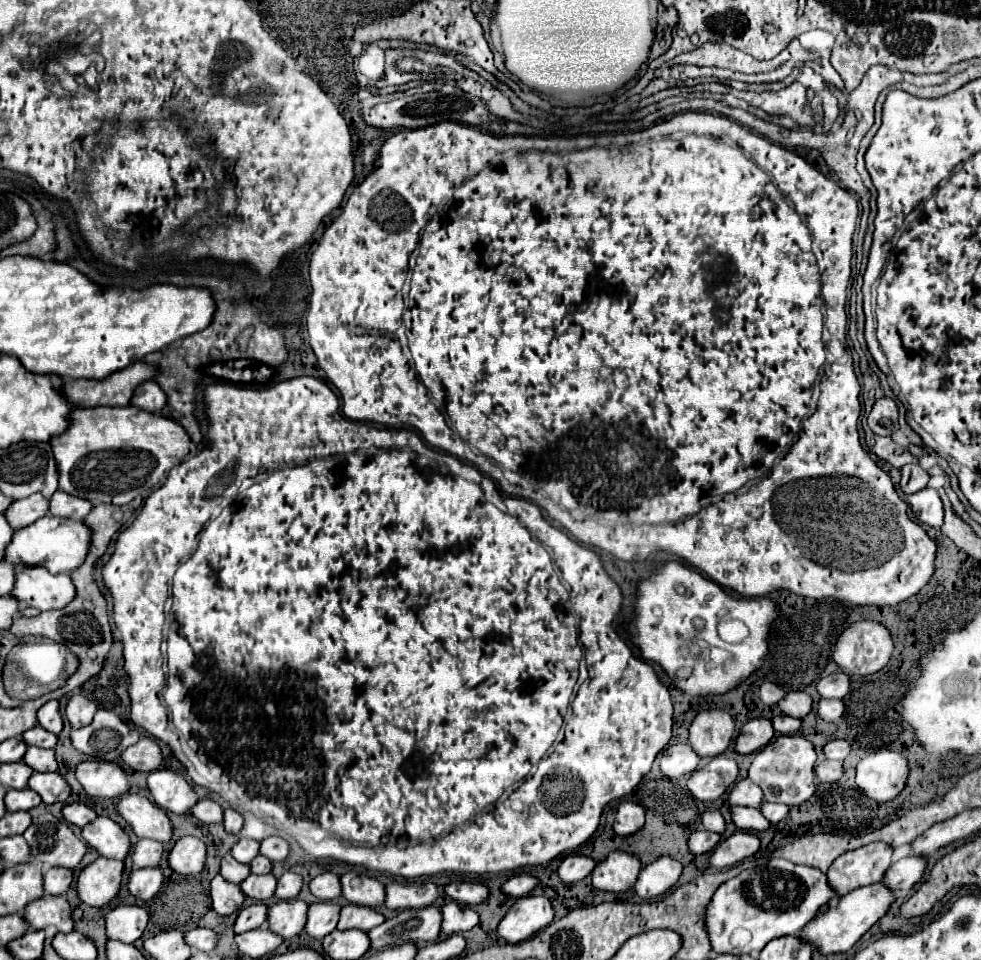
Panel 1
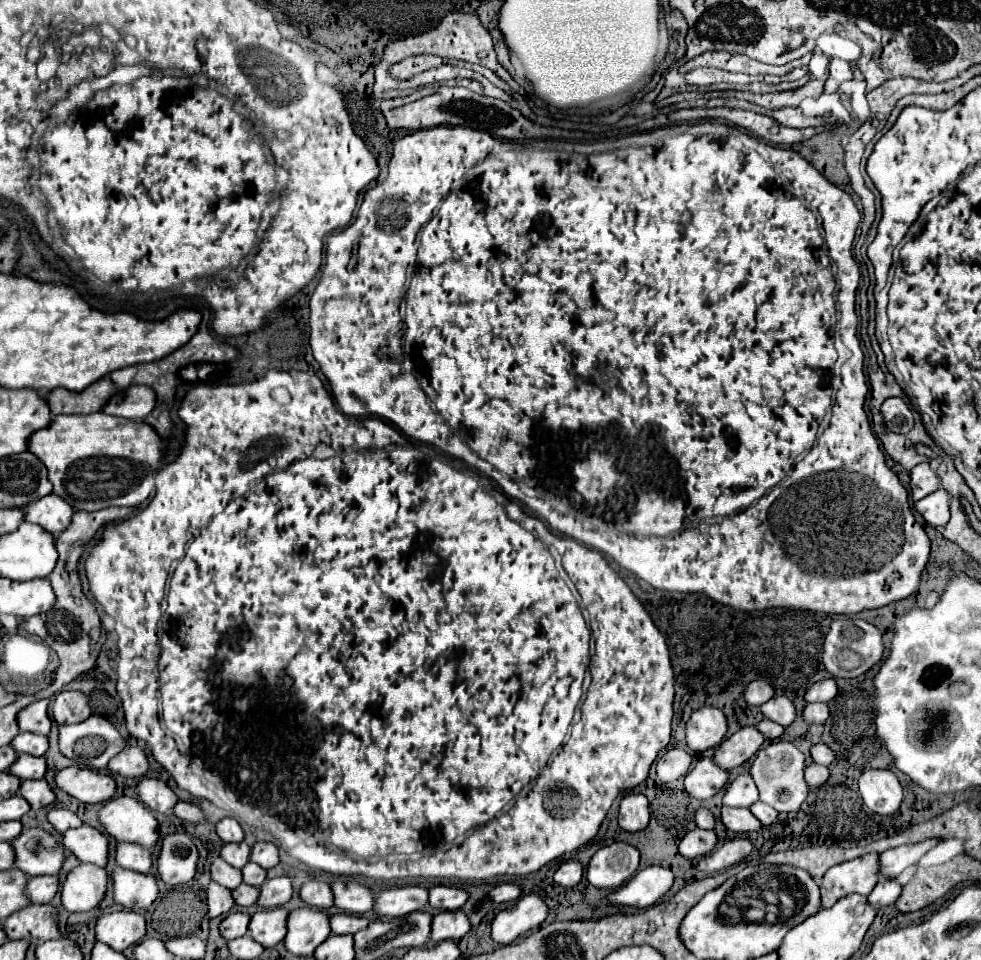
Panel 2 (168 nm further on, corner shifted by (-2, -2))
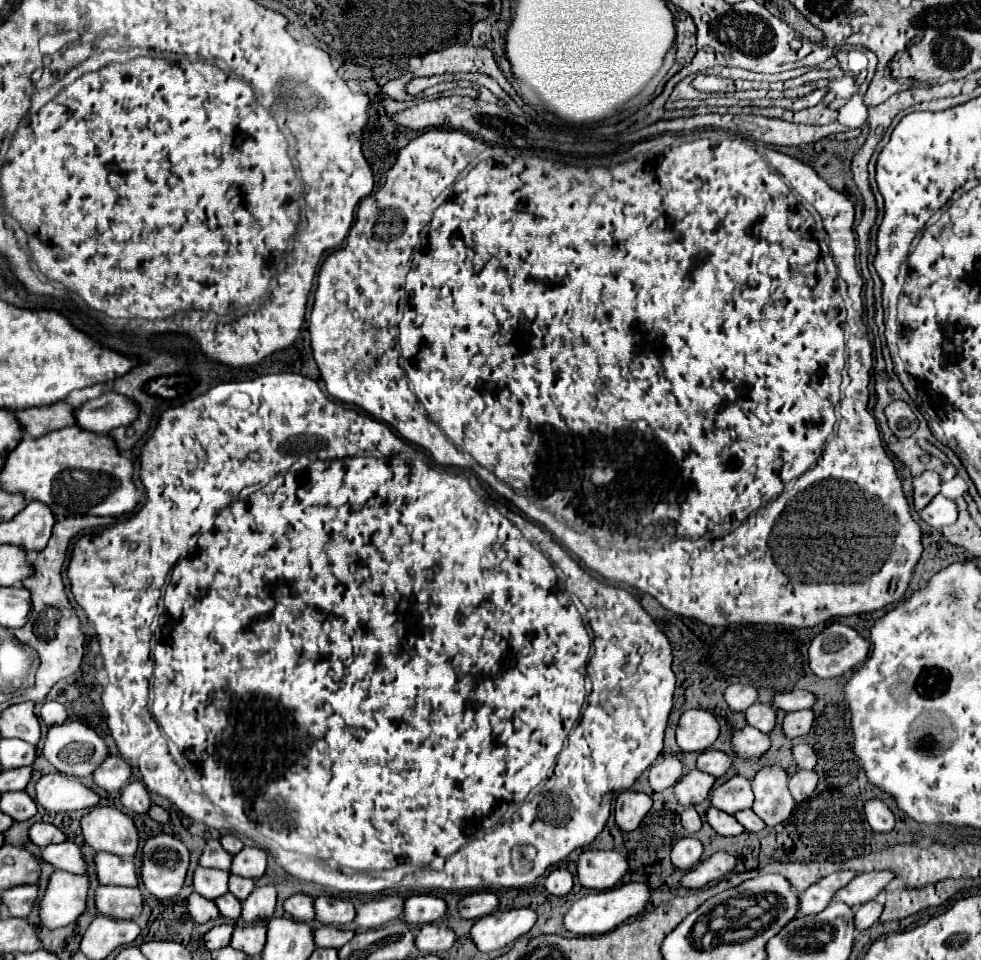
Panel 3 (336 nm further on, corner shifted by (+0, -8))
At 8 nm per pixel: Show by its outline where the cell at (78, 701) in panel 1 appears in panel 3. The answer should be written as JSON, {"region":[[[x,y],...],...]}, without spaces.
{"region":[[[49,700],[49,702],[45,702],[45,704],[41,706],[41,714],[39,714],[39,716],[41,716],[41,720],[43,720],[47,726],[63,724],[63,722],[67,720],[67,710],[65,710],[63,704]]]}

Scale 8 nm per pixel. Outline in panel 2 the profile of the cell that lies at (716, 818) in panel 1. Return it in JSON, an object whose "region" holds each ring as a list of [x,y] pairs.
{"region":[[[699,808],[695,814],[695,824],[705,830],[715,830],[715,816],[707,808]]]}

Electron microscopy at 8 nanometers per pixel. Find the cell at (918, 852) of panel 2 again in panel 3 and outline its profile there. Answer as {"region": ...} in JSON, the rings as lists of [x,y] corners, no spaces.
{"region":[[[885,870],[885,872],[869,872],[869,874],[859,874],[855,876],[847,886],[837,890],[833,900],[845,902],[847,906],[859,906],[863,902],[873,900],[885,886],[891,882],[895,876]]]}

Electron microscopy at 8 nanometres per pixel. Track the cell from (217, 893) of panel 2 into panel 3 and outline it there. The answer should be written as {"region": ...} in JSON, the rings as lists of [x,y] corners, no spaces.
{"region":[[[195,892],[187,898],[187,914],[197,924],[203,924],[203,922],[219,918],[217,906],[211,900],[207,900],[207,898],[203,898],[203,896],[195,894]]]}

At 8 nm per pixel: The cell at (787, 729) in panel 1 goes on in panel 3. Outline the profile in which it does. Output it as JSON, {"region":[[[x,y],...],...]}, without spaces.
{"region":[[[745,726],[731,734],[731,750],[737,758],[759,758],[769,750],[769,736]]]}

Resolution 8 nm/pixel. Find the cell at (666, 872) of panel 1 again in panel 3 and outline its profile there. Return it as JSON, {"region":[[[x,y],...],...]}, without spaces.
{"region":[[[631,882],[631,884],[623,884],[621,888],[611,888],[611,890],[603,890],[603,892],[591,892],[583,898],[579,898],[571,910],[565,914],[563,918],[563,926],[565,930],[569,930],[573,936],[597,936],[597,934],[607,934],[609,930],[617,928],[621,922],[625,922],[631,916],[637,916],[639,912],[643,912],[645,904],[649,902],[651,896],[651,888],[639,882]]]}

